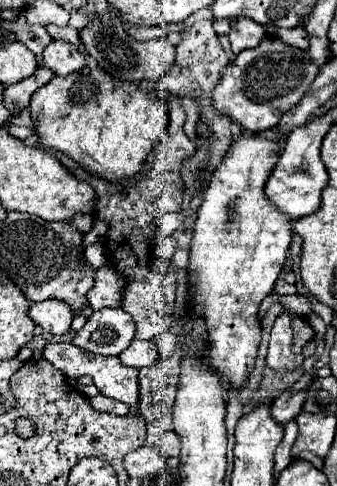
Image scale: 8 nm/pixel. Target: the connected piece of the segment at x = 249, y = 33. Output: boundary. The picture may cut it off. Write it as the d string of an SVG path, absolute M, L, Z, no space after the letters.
M240 18L240 20L236 20L228 38L230 38L230 44L232 44L232 52L240 54L242 50L258 46L264 40L264 30L254 20Z

